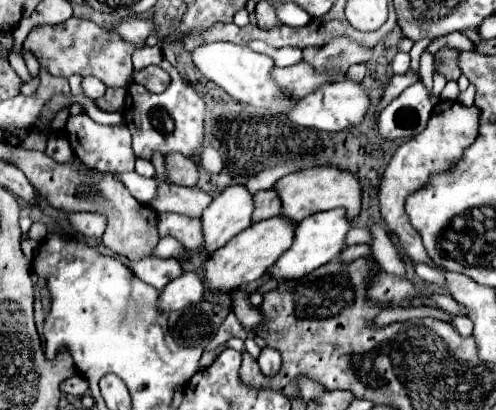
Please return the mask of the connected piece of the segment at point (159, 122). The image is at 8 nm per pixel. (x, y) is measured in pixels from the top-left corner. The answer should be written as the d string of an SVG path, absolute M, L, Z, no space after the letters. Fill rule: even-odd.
M158 45L154 47L142 47L136 49L132 55L134 69L144 69L148 65L158 65L170 75L170 85L162 93L150 93L142 85L130 85L126 93L126 109L122 109L124 125L132 133L134 141L134 153L138 157L150 159L154 149L158 149L162 155L170 151L178 151L184 157L198 157L198 151L202 147L204 139L204 99L194 91L194 87L180 77L180 73L166 61L162 49Z

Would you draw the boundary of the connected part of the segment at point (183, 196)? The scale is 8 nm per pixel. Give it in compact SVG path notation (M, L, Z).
M160 183L156 191L156 201L150 201L148 207L156 213L176 211L190 217L200 217L204 207L208 207L212 197L198 187L180 187L174 183Z

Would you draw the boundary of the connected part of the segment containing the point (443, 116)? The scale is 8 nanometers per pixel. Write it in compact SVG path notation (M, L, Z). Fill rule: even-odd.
M440 101L432 111L432 117L430 117L426 129L420 135L412 137L410 141L402 143L398 147L398 151L390 159L384 175L380 177L378 205L380 205L382 219L386 221L388 231L398 237L398 243L402 245L402 251L406 253L406 257L410 257L414 263L434 265L422 245L420 233L408 223L408 215L404 211L404 201L410 193L414 193L422 185L426 185L428 177L434 171L448 169L448 165L452 165L456 159L462 157L464 147L472 145L472 141L478 133L478 117L480 117L480 111L476 107L462 107L458 101Z

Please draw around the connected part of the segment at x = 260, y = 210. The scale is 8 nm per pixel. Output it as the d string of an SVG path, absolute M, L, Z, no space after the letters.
M258 191L254 195L254 215L252 215L252 221L260 221L260 219L270 219L274 215L280 213L280 199L278 197L272 197L272 191Z

